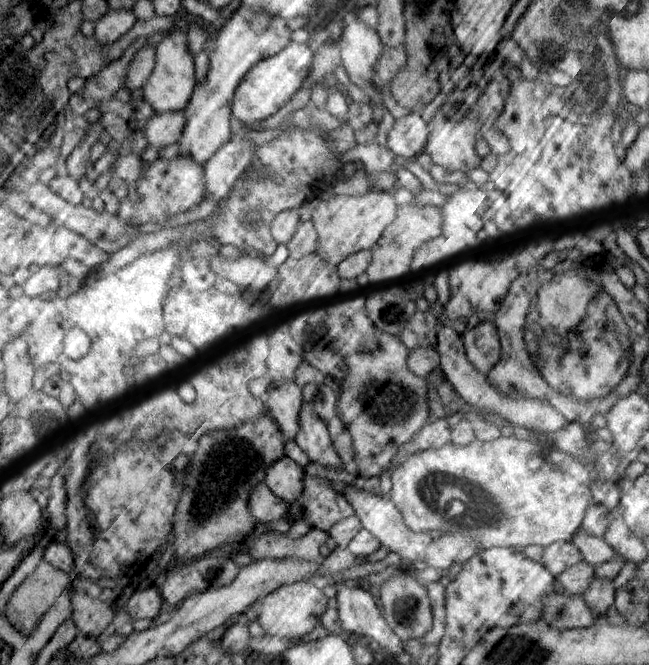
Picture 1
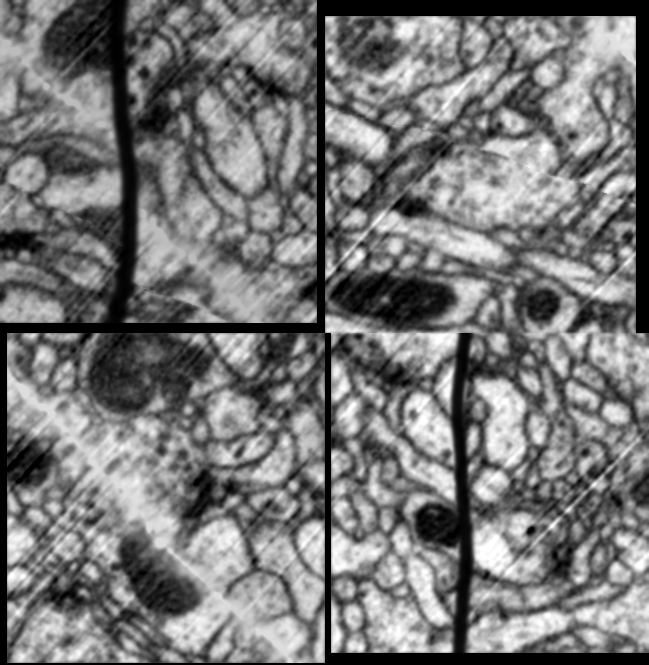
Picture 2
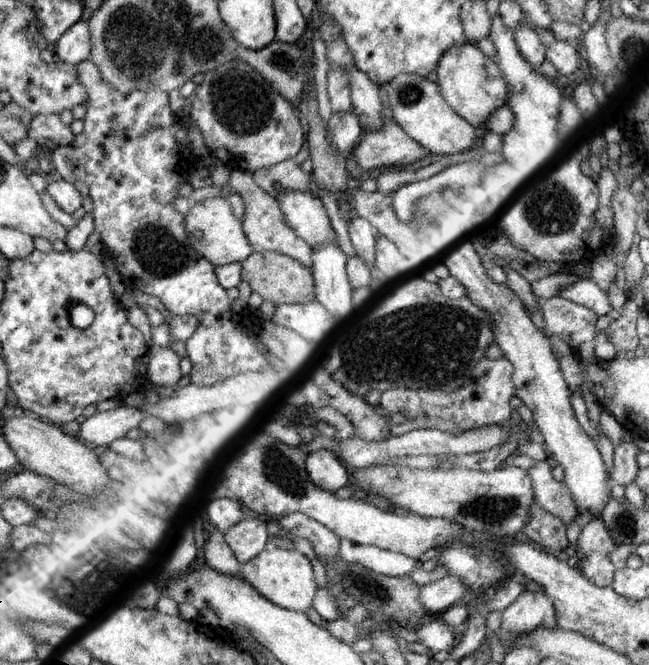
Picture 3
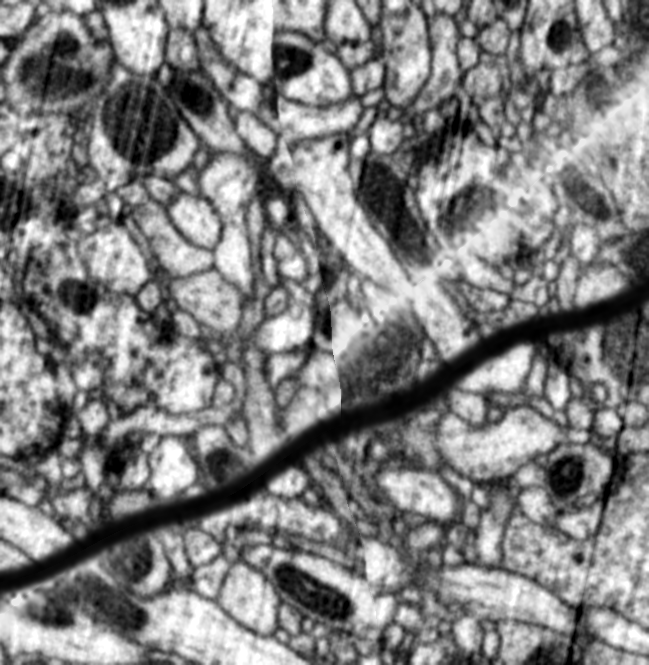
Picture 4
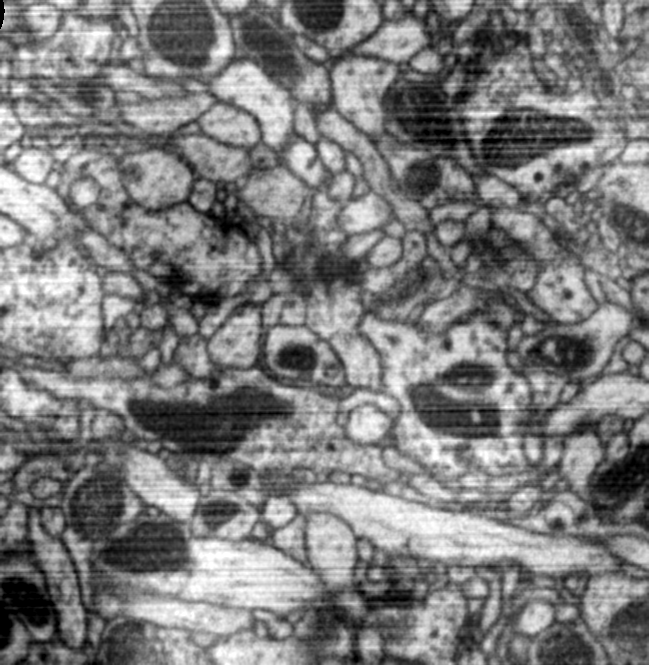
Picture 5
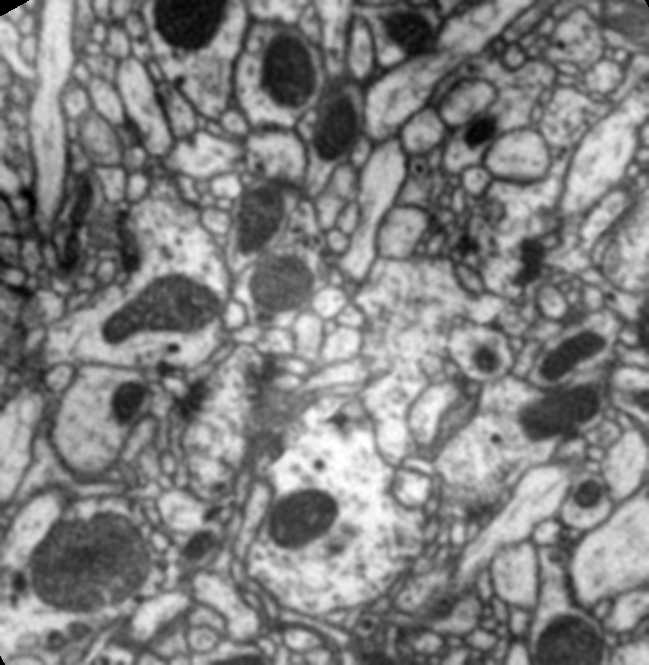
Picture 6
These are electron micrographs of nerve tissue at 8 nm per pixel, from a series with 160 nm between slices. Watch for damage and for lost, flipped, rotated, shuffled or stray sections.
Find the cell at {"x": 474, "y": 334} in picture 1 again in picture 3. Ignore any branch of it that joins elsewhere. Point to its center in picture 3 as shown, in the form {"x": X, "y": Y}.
{"x": 165, "y": 370}

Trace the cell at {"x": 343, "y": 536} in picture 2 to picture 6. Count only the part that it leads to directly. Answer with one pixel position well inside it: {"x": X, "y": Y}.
{"x": 424, "y": 132}

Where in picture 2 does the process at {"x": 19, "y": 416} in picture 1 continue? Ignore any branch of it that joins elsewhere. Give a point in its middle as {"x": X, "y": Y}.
{"x": 271, "y": 126}

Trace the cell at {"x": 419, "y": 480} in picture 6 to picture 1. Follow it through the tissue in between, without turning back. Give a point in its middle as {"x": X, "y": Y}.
{"x": 285, "y": 479}

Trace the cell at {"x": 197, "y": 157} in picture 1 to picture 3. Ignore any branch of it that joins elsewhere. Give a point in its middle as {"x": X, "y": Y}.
{"x": 471, "y": 83}

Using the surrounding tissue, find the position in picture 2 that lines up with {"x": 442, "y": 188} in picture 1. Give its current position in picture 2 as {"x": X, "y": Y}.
{"x": 269, "y": 522}

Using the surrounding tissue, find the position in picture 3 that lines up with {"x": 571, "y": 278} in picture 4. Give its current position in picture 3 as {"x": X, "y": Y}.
{"x": 629, "y": 290}

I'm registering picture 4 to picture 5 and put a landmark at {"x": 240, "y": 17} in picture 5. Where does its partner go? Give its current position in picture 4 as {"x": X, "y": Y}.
{"x": 193, "y": 104}

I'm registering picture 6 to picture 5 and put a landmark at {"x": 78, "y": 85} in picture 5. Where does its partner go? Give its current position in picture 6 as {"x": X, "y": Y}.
{"x": 525, "y": 33}

